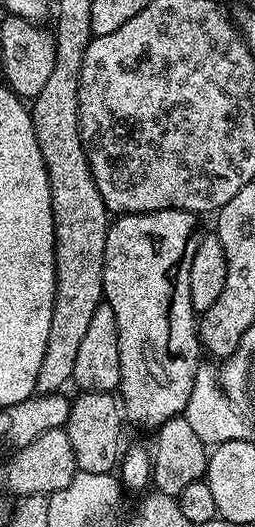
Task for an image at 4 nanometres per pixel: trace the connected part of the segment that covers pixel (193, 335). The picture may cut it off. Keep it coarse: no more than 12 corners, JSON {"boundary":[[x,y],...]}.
{"boundary":[[193,211],[117,216],[102,294],[120,406],[179,418],[200,344]]}

